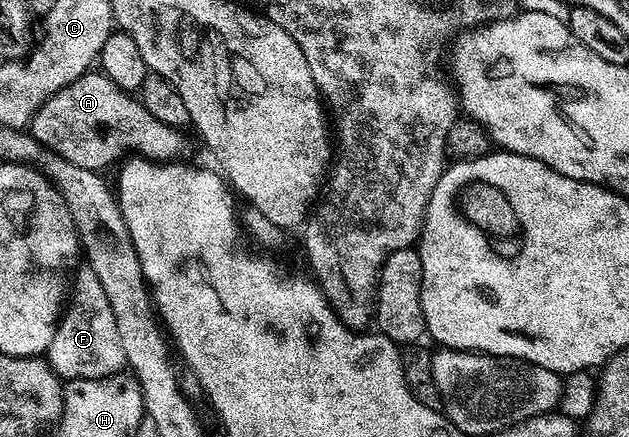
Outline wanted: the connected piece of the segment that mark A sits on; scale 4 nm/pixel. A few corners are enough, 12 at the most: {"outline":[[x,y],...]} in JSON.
{"outline":[[100,71],[50,96],[28,131],[94,172],[130,150],[172,161],[183,134]]}

